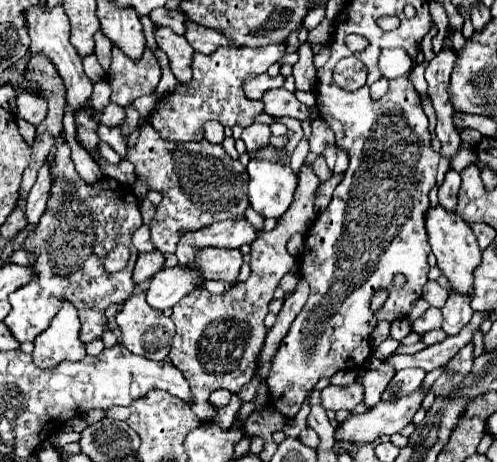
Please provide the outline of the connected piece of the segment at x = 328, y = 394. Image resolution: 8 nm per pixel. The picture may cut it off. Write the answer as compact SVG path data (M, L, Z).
M357 379L347 387L329 385L321 391L321 399L323 399L325 409L333 409L333 411L347 409L347 411L351 411L353 407L357 407L363 401L363 383Z

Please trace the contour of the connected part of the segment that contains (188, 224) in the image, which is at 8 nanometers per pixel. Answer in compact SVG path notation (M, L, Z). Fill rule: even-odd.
M145 125L137 143L127 149L125 159L135 165L137 177L145 177L149 189L163 195L163 201L157 205L155 217L149 223L151 241L163 253L175 253L179 229L197 231L215 221L241 219L249 207L247 169L237 159L231 159L221 145L205 139L199 143L165 141L151 125Z

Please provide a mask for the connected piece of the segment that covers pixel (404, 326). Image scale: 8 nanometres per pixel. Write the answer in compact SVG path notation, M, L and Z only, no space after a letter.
M407 318L397 319L391 324L389 338L402 341L412 331Z

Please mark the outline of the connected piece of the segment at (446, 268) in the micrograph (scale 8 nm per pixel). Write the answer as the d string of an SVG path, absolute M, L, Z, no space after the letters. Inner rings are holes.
M435 207L429 209L425 225L427 225L427 235L429 235L433 255L437 257L437 267L447 277L449 289L461 295L469 295L473 291L473 271L477 269L477 265L481 265L481 249L473 237L469 223L461 221L461 217L455 213Z

